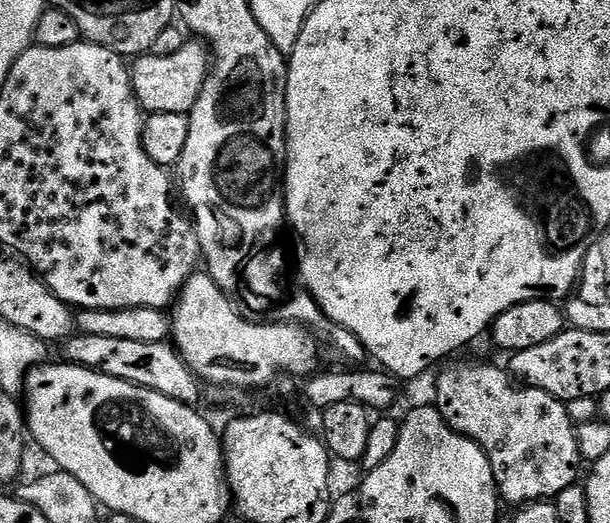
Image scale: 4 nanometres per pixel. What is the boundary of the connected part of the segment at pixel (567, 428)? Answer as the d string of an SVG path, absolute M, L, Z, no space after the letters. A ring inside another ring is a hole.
M455 364L445 369L435 384L433 404L452 430L483 447L493 466L493 478L504 505L522 506L554 501L561 490L573 486L580 479L577 426L569 418L566 403L545 394L545 390L520 386L506 367L498 368L495 364Z

